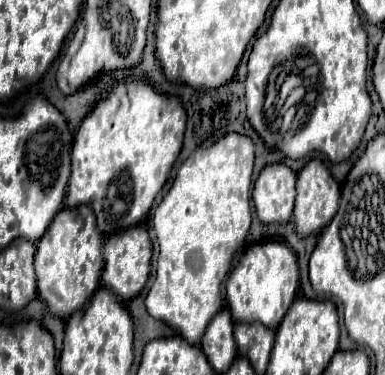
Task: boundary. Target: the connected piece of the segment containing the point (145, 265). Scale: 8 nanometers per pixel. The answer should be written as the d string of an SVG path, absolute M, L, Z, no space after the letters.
M133 225L107 239L103 247L101 279L121 301L129 301L145 287L151 271L151 239L145 225Z

